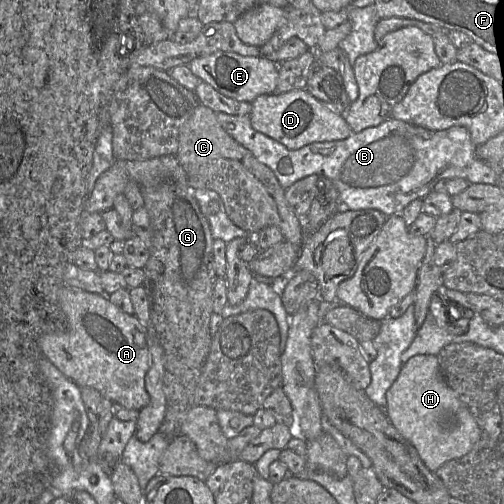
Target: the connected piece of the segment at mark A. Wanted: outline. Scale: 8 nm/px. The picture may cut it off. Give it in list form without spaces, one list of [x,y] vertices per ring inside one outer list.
[[[65,285],[59,290],[59,302],[68,327],[61,334],[44,334],[38,338],[41,354],[65,377],[79,387],[96,389],[102,397],[126,409],[141,410],[150,402],[145,376],[150,367],[149,325],[143,325],[135,315],[129,315],[100,295]]]

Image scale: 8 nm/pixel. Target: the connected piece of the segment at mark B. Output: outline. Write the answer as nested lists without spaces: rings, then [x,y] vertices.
[[[217,113],[217,119],[223,129],[239,144],[249,150],[253,156],[262,164],[266,165],[270,168],[274,175],[276,176],[278,182],[285,190],[292,186],[295,182],[308,177],[310,175],[322,175],[326,178],[330,179],[332,183],[338,190],[339,198],[341,201],[341,210],[362,210],[362,209],[376,209],[384,213],[387,217],[392,215],[399,215],[400,212],[412,201],[416,199],[423,199],[427,196],[433,188],[435,184],[441,179],[451,179],[451,178],[461,178],[473,184],[491,184],[495,185],[498,177],[498,173],[492,169],[487,163],[482,161],[476,156],[477,146],[472,142],[469,131],[462,126],[453,126],[445,130],[429,130],[414,124],[407,123],[402,120],[398,120],[395,118],[388,118],[383,121],[381,124],[368,127],[364,130],[353,133],[351,136],[343,139],[343,140],[334,140],[334,141],[325,141],[325,142],[315,142],[308,144],[298,150],[289,150],[287,147],[282,145],[281,143],[273,140],[272,138],[258,132],[255,130],[250,121],[250,117],[248,115],[230,115],[226,113]]]

